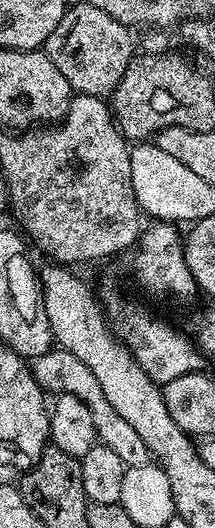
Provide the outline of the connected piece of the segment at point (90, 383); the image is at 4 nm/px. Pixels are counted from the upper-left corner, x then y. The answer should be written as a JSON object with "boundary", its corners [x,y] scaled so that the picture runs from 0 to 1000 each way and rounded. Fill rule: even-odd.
{"boundary":[[[242,659],[149,680],[144,699],[153,718],[186,727],[195,739],[247,750],[326,746],[405,769],[423,780],[423,795],[442,795],[456,839],[516,848],[516,856],[540,856],[581,884],[698,881],[684,841],[665,841],[665,833],[647,833],[647,818],[628,818],[628,811],[609,811],[609,803],[591,803],[591,795],[572,795],[572,788],[553,788],[553,780],[516,773],[498,750],[479,750],[479,735],[460,735],[460,720],[442,720],[442,705],[423,705],[423,697],[405,697],[405,689],[367,682],[367,674],[330,674],[330,667],[279,659]]]}

